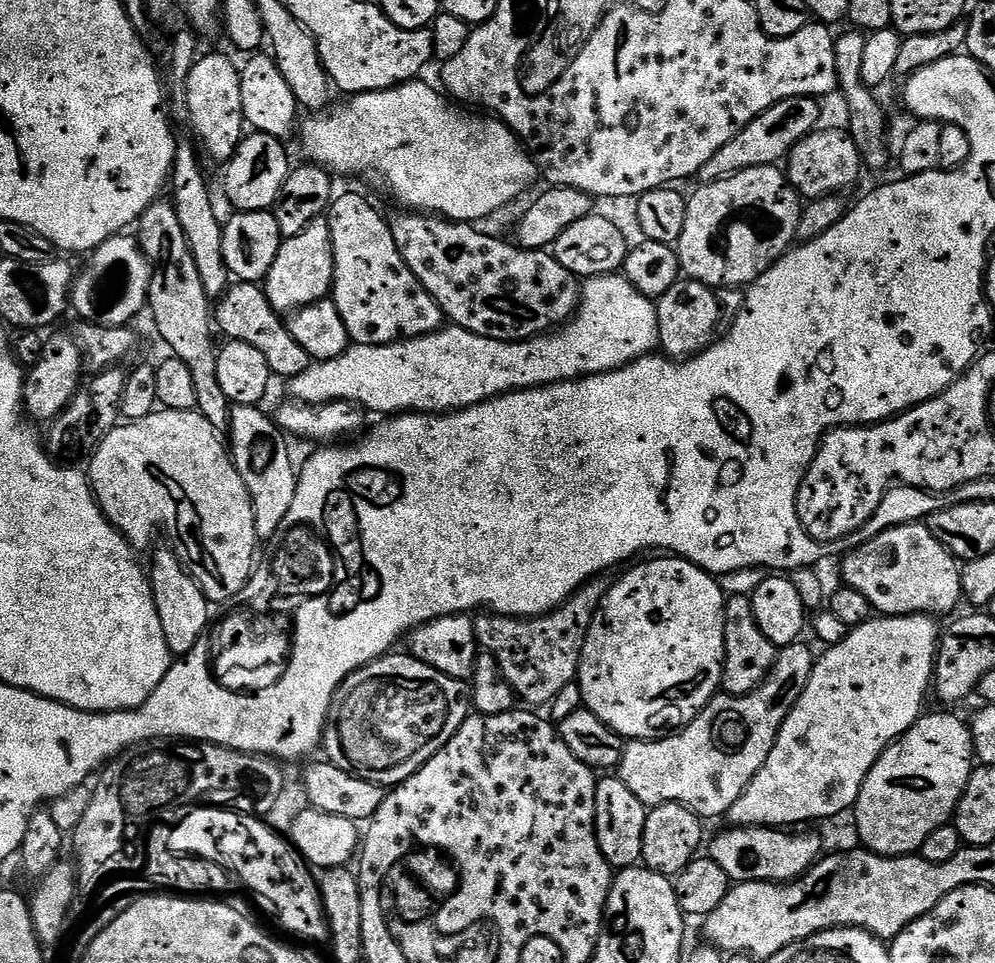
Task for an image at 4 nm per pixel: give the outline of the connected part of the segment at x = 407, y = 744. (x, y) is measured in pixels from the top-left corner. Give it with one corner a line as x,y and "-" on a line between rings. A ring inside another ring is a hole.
389,654
382,656
380,659
366,665
365,668
351,672
340,683
340,689
334,694
332,705
328,711
328,722
324,725
324,738
322,741
322,752
328,755
325,757
331,763
336,764
339,768
346,770
350,774
354,774
358,778
362,778
366,782
374,782
381,786
395,786
401,784
406,778
410,778
425,762
430,758
434,758
434,754
438,754
438,750
442,750
442,746
446,746
446,742
450,742
450,738
454,738
454,734
460,729
462,722
468,719
470,715
470,692
466,687
465,681
450,678
446,674
442,674
438,670
426,666
422,661
415,660
410,654
403,654
404,656
396,655

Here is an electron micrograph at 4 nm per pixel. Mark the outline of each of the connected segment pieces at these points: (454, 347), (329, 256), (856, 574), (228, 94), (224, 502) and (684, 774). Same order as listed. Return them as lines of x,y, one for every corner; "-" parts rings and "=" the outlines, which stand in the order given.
623,274
611,276
589,276
583,281
580,289
580,306
576,309
575,316
571,317
559,330
553,330
542,336
535,336
529,340
491,340
485,336
474,334
465,328
445,326
438,332
431,332
425,336
419,336
413,340
400,340
396,344
383,344
382,346
366,346
365,344
352,344
338,358
318,360
309,363
302,374
298,374
292,380
287,381
286,387
293,401
301,404
329,404
335,400
345,400
351,404
359,404
361,408
372,412
384,412
380,414
399,414
401,412
434,412
443,414
457,412
459,408
469,408
475,404
481,404
492,400
495,396
504,396
507,392
517,392
527,388
544,388
547,384
560,384
563,380
579,380
582,376
597,376
603,372
613,372
638,358
655,353
659,347
660,331
658,330
658,316
653,297
642,294
629,282
=
327,219
310,222
298,234
287,237
280,245
262,287
270,306
281,314
295,314
301,308
325,299
332,291
334,250
=
927,523
899,524
882,534
878,534
860,548
853,548
843,557
844,580
847,587
858,590
858,594
866,594
877,613
889,616
914,616
917,614
937,614
936,612
952,612
956,603
961,603
964,591
960,574
961,565
955,556
930,534
=
212,52
209,56
201,55
190,70
189,77
186,78
186,97
189,98
189,110
192,115
191,127
196,127
196,132
200,135
200,140
204,143
204,148
208,151
208,156
212,160
217,160
220,166
227,165
228,161
238,150
240,141
246,135
246,125
242,114
242,86
240,85
240,68
232,65
232,60
228,56
223,56
220,52
=
157,410
141,420
121,423
104,435
103,442
91,453
91,460
92,465
86,468
86,475
92,493
104,517
128,539
133,548
151,549
156,531
176,524
176,536
184,547
187,567
200,583
204,595
213,605
227,605
235,601
237,594
248,585
257,563
258,537
252,499
238,470
232,465
232,457
221,433
210,426
200,412
=
804,642
783,645
768,677
753,692
744,696
717,694
694,722
679,732
661,740
625,743
618,769
620,780
649,809
659,804
684,804
701,818
727,817
730,806
742,798
754,774
762,770
782,722
786,722
798,698
802,698
806,682
810,682
816,661

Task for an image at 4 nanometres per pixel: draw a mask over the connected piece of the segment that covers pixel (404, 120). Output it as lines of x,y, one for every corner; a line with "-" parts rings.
409,82
400,84
396,88
387,88
381,92
361,92
353,95
345,104
333,103
327,110
317,111
308,121
303,121
302,127
299,129
300,144
304,147
304,152
309,161
318,164
322,168
328,169
329,173
349,172
352,176
377,176
382,183
388,187
388,192
394,199
408,210
417,212
427,212
443,216
446,220
454,220
457,222
480,222
476,220
484,220
487,216
495,214
499,208
504,208
507,204
512,204
528,187
532,184
532,179
538,176
536,161
530,155
527,147
522,143
519,136
499,118
493,118
488,114
476,114
480,116
467,116
463,107
457,106
447,95
435,92
428,84
420,84
421,82

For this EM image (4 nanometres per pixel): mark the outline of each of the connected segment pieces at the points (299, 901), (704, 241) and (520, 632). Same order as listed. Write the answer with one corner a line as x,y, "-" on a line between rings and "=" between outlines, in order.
199,808
192,810
197,812
187,813
190,823
200,824
196,828
198,835
206,835
208,828
220,828
216,832
217,840
208,844
209,850
213,852
209,853
231,869
243,887
245,884
250,891
257,892
262,899
269,900
276,907
286,931
305,936
308,940
327,941
330,936
328,918
324,915
324,899
320,896
317,877
291,839
287,835
279,836
270,825
260,821
263,819
259,815
239,816
236,812
=
777,165
754,166
713,184
700,184
697,189
693,196
687,197
686,226
682,226
682,238
678,245
680,267
687,279
707,284
713,290
751,286
793,247
802,211
802,197
=
597,578
578,589
567,602
544,616
521,618
480,614
475,617
476,642
498,662
504,681
525,705
551,705
552,699
577,679
580,655
596,612
604,600
606,584

